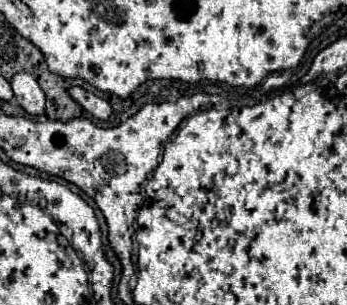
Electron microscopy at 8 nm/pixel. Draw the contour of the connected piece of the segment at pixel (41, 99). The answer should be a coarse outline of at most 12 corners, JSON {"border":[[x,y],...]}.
{"border":[[29,72],[9,80],[15,100],[29,114],[45,110],[45,94]]}

